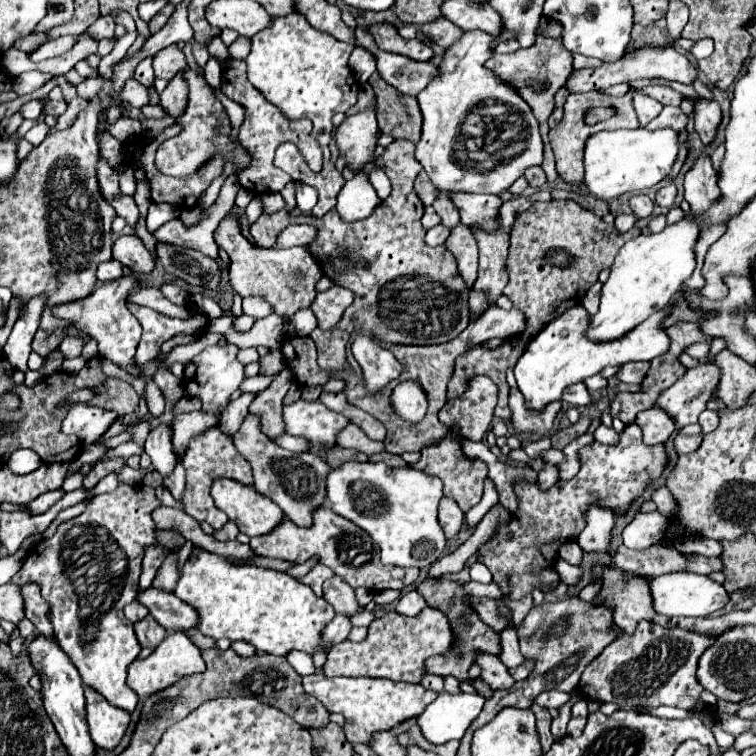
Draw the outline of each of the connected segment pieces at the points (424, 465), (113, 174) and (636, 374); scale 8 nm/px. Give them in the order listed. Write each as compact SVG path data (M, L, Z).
M442 440L442 444L438 448L424 448L422 458L412 466L420 468L426 474L438 476L444 482L444 496L456 500L458 506L462 508L462 512L468 512L482 498L482 482L484 482L484 476L486 476L486 464L484 462L480 462L480 464L470 462L460 452L458 440Z
M100 160L98 164L98 182L100 182L100 190L102 194L112 200L114 196L120 194L120 188L118 188L118 172L110 166L106 166L106 162Z
M626 362L620 366L620 370L616 372L616 378L620 382L628 382L628 384L640 384L646 376L650 368L650 362Z

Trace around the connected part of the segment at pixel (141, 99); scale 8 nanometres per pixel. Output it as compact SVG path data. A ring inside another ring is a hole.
M130 78L124 88L120 90L120 102L128 102L128 106L132 108L140 108L140 106L146 106L148 104L148 90L144 84L140 84L138 80Z

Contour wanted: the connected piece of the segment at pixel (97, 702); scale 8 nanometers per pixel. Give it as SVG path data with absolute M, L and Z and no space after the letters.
M90 686L84 688L84 696L86 696L86 718L88 718L90 738L94 740L96 746L112 750L120 742L130 722L130 714L106 702L106 698L102 698L102 694L98 694Z

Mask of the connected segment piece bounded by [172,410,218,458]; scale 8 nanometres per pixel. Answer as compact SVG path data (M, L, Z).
M186 412L186 414L176 414L172 420L172 444L176 448L178 458L182 458L188 450L188 442L212 426L218 426L218 416L216 414L206 414L206 412Z

